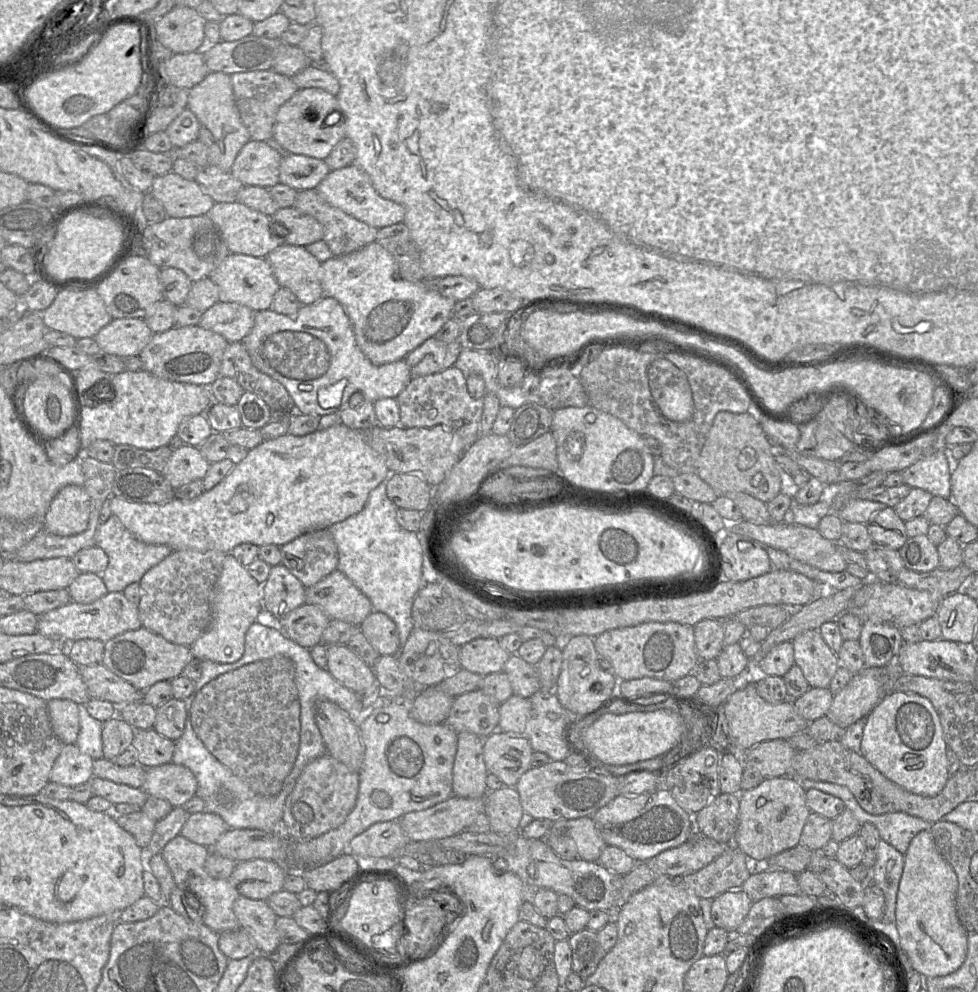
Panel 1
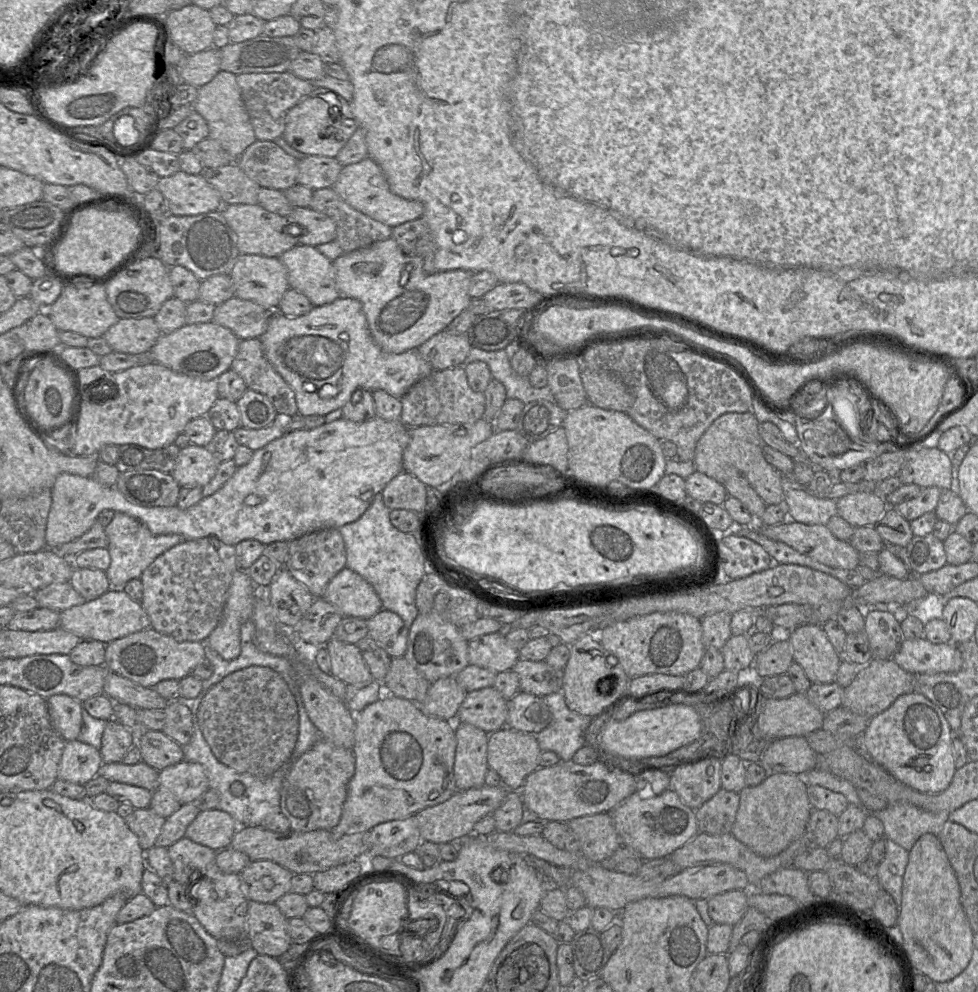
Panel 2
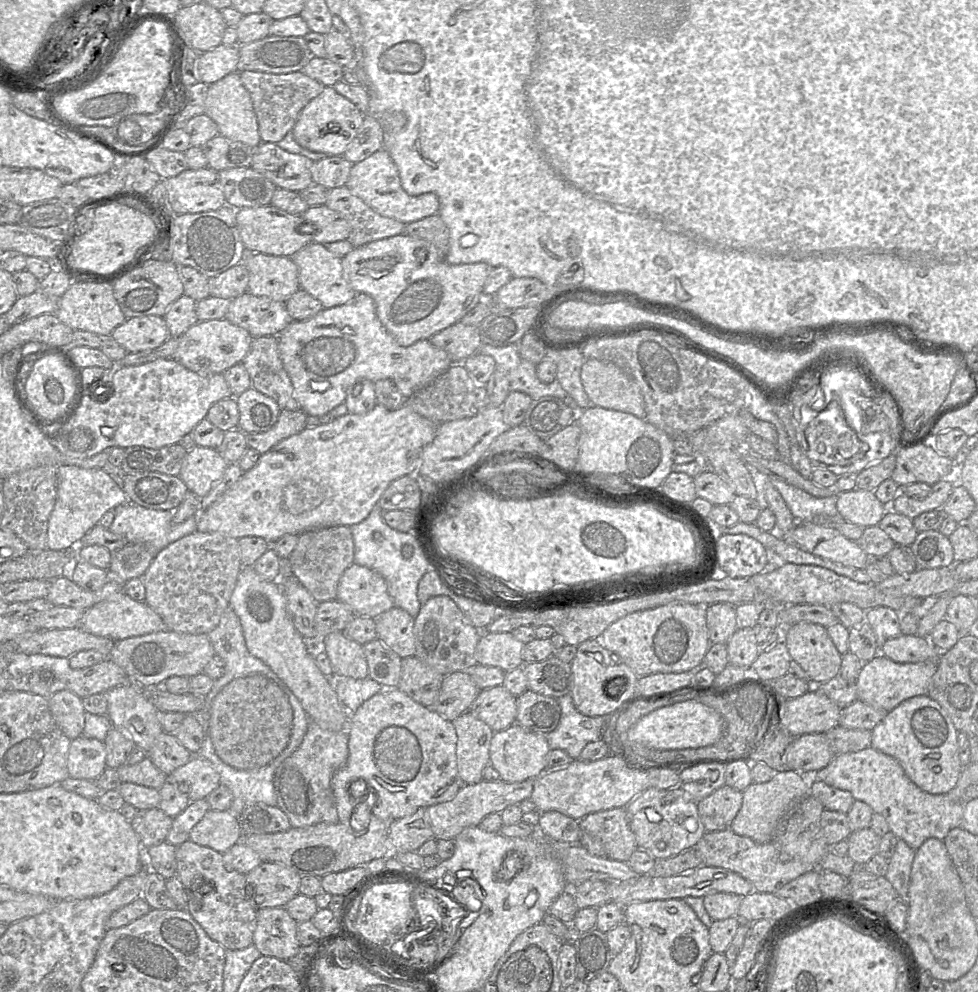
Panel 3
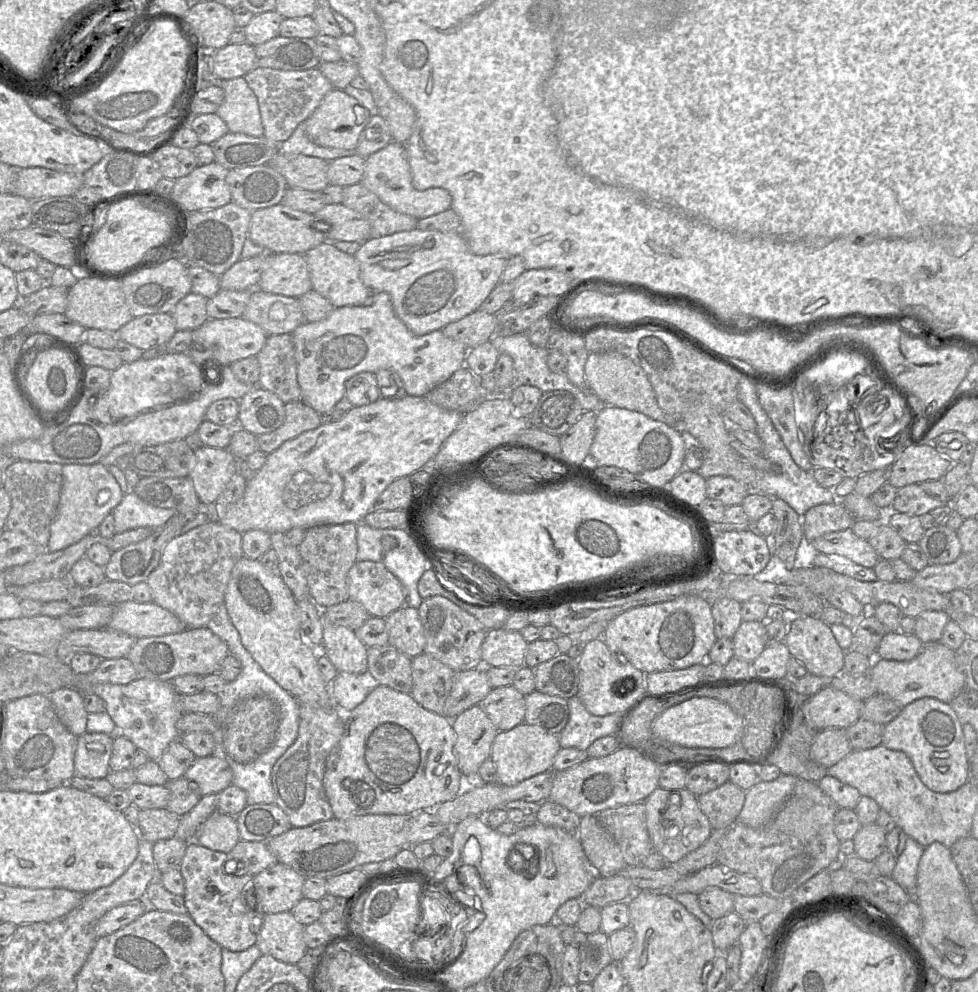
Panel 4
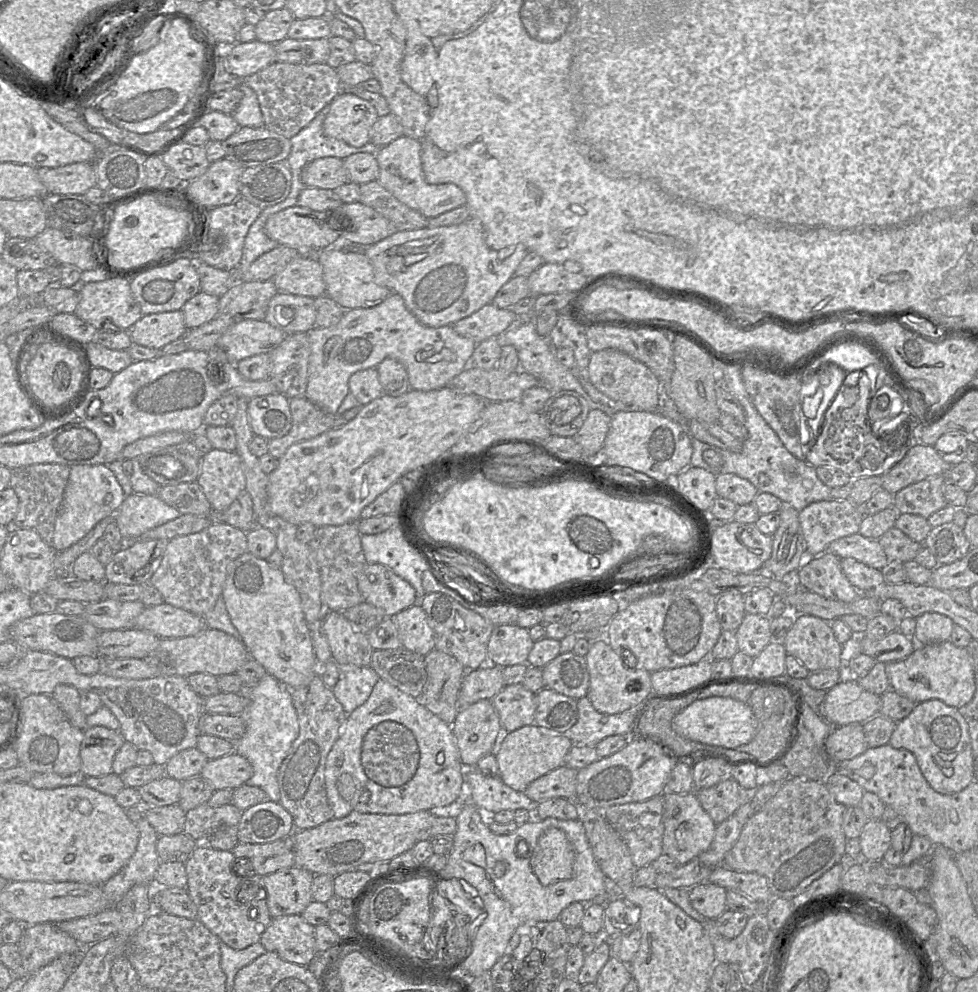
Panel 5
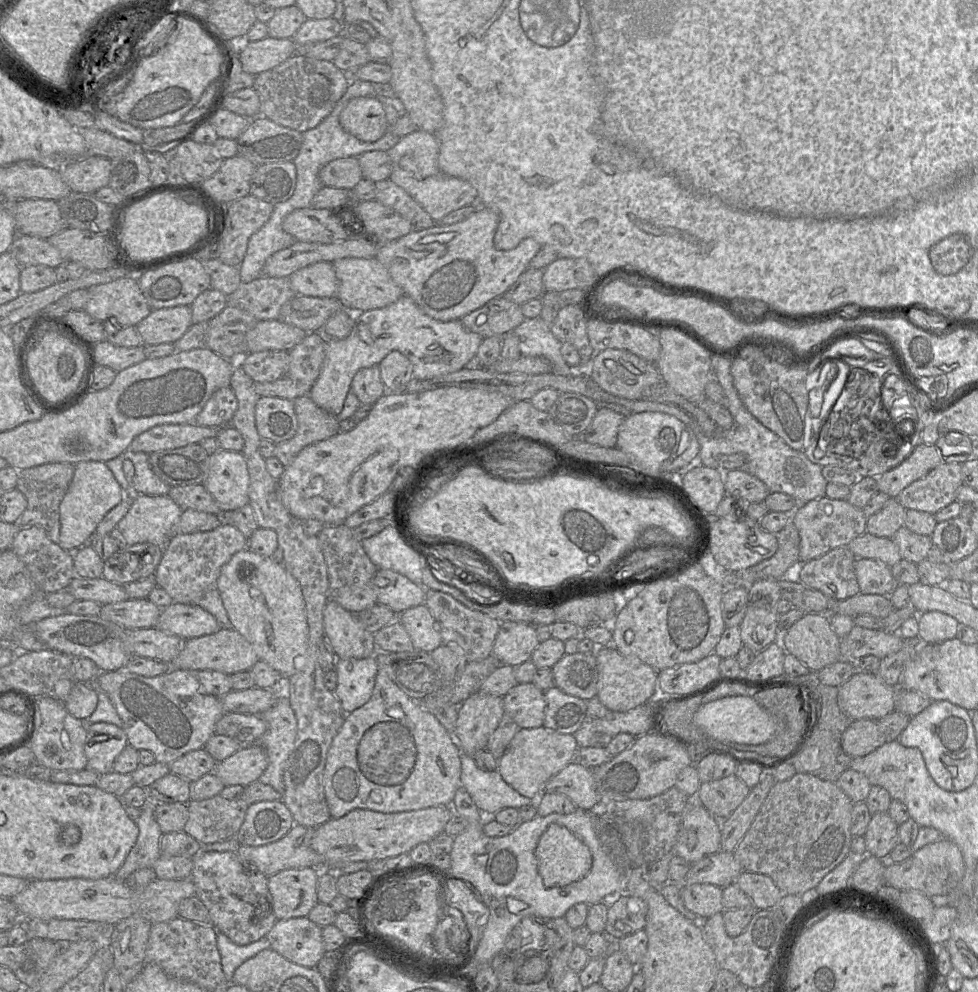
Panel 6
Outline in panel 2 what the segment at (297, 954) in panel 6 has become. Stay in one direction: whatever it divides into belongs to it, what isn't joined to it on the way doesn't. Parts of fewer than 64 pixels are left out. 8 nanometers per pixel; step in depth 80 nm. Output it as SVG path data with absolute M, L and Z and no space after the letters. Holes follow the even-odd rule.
M249 900L246 915L246 940L258 954L278 958L292 944L288 918L275 903Z

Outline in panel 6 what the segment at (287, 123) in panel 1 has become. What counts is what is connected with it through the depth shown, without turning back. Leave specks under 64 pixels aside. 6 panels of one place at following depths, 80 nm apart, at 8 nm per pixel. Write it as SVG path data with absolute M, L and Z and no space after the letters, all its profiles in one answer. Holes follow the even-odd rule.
M374 96L351 99L340 113L339 120L347 133L365 142L379 140L389 128L384 108Z

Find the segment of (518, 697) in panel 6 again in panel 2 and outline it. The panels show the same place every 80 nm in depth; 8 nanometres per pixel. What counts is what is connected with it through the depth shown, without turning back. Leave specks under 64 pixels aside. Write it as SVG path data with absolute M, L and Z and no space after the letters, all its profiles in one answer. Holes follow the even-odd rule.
M492 687L468 692L460 705L455 722L474 725L487 733L506 726L508 700Z

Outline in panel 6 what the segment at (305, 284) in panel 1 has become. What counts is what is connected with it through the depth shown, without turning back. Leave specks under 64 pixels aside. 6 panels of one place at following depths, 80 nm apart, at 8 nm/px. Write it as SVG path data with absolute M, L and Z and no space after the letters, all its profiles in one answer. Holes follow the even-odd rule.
M342 258L333 262L338 280L336 297L343 308L359 313L386 307L396 302L404 291L390 277L387 269L374 258Z

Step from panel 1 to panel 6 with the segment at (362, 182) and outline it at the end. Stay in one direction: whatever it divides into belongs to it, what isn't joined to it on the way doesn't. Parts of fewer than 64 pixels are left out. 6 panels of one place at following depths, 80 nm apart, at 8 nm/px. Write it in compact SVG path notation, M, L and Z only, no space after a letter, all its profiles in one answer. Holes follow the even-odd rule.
M416 130L386 151L392 161L389 180L403 188L438 223L454 210L477 204L477 190L467 181L443 173L438 164L439 141L434 133Z

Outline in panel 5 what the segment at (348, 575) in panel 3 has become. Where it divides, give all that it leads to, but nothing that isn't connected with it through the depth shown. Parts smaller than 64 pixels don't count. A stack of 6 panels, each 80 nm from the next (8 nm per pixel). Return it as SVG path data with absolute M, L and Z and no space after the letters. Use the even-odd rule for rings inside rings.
M382 564L365 565L358 575L358 589L364 602L382 610L388 618L416 603L413 586Z

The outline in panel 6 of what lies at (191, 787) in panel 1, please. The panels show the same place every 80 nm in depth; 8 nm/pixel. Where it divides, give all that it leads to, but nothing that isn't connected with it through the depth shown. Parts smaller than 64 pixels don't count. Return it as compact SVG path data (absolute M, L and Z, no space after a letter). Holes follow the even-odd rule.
M258 744L243 745L223 761L216 762L211 772L225 786L247 786L258 781L268 765L266 751Z

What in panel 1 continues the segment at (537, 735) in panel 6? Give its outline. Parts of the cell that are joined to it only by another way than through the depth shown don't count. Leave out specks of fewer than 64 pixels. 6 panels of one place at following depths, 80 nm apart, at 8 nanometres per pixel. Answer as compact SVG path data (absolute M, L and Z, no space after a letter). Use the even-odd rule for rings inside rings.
M496 730L483 741L483 755L489 773L497 776L505 786L515 787L519 778L531 768L533 749L523 734L509 734Z

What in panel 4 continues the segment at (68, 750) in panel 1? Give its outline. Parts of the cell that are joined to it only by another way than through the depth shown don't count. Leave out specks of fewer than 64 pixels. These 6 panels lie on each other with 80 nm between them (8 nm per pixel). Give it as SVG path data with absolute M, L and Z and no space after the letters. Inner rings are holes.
M86 732L78 737L77 749L74 755L76 776L102 779L108 775L114 736Z

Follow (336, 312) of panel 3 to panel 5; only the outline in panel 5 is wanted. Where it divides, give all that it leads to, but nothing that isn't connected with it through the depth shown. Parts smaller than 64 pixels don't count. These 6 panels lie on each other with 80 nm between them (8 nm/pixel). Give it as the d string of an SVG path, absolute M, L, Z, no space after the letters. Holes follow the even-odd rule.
M391 293L381 304L372 308L345 310L340 322L330 328L314 327L308 331L310 357L308 385L305 397L324 412L335 415L349 392L349 378L359 371L376 368L385 358L399 361L405 367L412 390L431 391L443 388L471 364L476 342L457 334L453 325L429 327L423 325L406 307L403 298Z

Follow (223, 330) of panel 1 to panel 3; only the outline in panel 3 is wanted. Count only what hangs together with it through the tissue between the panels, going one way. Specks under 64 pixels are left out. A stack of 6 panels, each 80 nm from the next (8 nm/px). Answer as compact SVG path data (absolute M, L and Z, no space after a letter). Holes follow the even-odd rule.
M249 292L231 300L225 318L247 330L254 338L278 336L292 321L285 302Z

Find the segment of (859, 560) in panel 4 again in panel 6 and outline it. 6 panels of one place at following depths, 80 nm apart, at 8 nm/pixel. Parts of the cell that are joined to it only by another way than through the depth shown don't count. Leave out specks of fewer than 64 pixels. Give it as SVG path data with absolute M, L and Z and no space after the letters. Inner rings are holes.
M867 532L853 539L847 547L856 558L880 560L889 567L902 560L898 546L891 538Z

